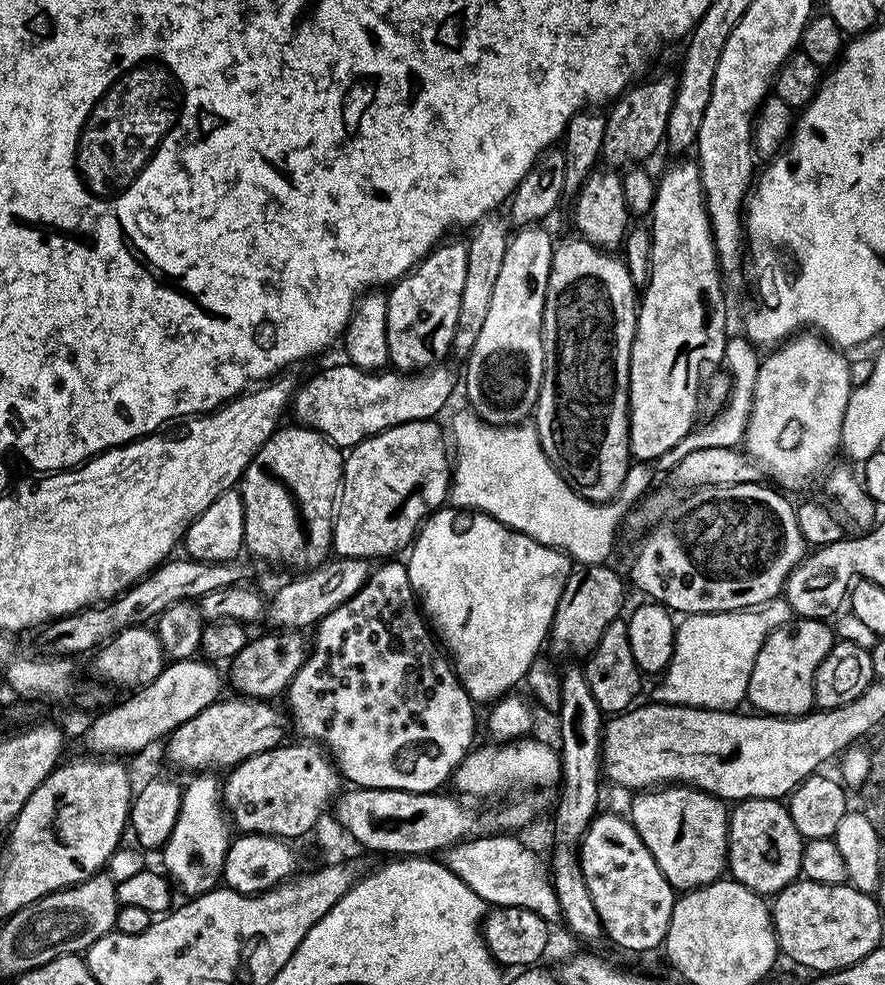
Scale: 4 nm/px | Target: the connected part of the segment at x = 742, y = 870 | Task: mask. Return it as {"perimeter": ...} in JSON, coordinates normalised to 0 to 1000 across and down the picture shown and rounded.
{"perimeter":[[[837,812],[823,830],[823,879],[826,892],[868,912],[904,889],[911,854],[881,812]]]}

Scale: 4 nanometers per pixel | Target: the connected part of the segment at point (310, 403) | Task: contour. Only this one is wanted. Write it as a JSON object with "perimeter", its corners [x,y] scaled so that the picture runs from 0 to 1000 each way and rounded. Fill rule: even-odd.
{"perimeter":[[[394,368],[380,370],[376,374],[366,374],[358,382],[349,384],[345,390],[340,389],[331,398],[328,407],[328,422],[336,431],[354,435],[362,439],[385,457],[397,457],[414,445],[426,443],[445,432],[454,432],[459,428],[487,426],[496,423],[496,418],[506,410],[511,397],[518,394],[518,382],[510,378],[506,372],[481,374],[477,378],[453,378],[451,376],[416,377],[402,374]]]}

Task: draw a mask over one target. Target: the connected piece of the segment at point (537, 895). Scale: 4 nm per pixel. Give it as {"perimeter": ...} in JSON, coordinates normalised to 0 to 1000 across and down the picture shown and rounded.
{"perimeter":[[[579,847],[536,849],[505,862],[501,866],[499,876],[518,891],[522,891],[522,895],[527,895],[527,899],[531,899],[531,904],[536,904],[536,908],[540,908],[540,912],[545,912],[548,919],[563,922],[593,922],[603,924],[603,928],[608,928],[617,935],[632,935],[634,927],[631,908],[627,907],[627,899],[616,874],[614,877],[590,854],[583,852],[588,851]]]}

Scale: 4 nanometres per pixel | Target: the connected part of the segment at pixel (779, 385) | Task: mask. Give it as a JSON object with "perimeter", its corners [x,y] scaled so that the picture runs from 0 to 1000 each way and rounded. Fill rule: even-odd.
{"perimeter":[[[918,335],[885,346],[869,357],[872,358],[859,366],[838,455],[863,471],[882,496],[908,495],[931,474],[934,476],[941,470],[940,462],[949,455],[951,424],[956,424],[956,408],[960,408],[965,393],[963,374],[950,354]]]}

